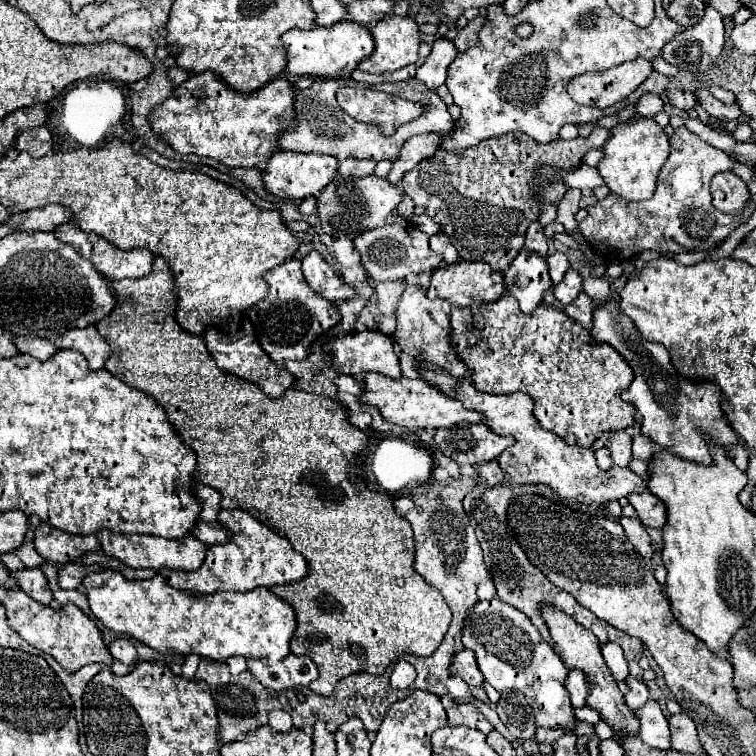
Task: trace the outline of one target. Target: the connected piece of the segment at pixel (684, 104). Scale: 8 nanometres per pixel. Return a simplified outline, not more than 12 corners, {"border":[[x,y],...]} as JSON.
{"border":[[668,90],[670,104],[680,110],[692,110],[696,98],[690,90]]}

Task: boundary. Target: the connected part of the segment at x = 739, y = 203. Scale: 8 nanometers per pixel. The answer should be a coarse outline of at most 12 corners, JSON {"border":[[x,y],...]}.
{"border":[[732,172],[714,174],[714,208],[740,212],[748,186]]}

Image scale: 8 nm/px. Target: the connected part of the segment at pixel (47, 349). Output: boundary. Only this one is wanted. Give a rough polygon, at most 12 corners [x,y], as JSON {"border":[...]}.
{"border":[[16,336],[20,354],[48,360],[56,352],[52,342],[36,336]]}

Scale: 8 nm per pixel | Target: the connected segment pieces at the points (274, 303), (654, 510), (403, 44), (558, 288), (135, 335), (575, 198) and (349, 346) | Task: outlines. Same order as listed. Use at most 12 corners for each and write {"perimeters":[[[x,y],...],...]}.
{"perimeters":[[[298,260],[272,268],[246,310],[274,362],[304,360],[340,322]],[[648,490],[628,496],[638,520],[662,528],[666,506]],[[408,16],[366,26],[374,52],[358,70],[384,74],[418,60],[420,32]],[[568,270],[554,298],[568,306],[582,292],[582,278]],[[162,256],[116,280],[104,368],[196,482],[290,540],[270,592],[332,694],[432,656],[450,608],[332,398],[268,398],[174,316]],[[568,190],[558,206],[556,220],[566,232],[574,230],[578,222],[580,190]],[[378,330],[324,344],[332,370],[400,378],[394,340]]]}

